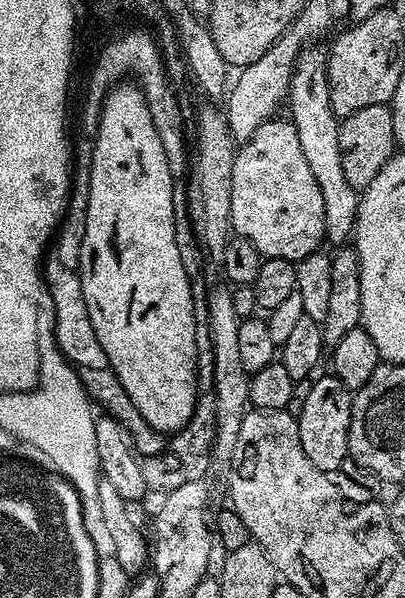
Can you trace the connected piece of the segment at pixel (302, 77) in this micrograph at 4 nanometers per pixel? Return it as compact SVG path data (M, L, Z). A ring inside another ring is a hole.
M316 46L301 51L296 59L296 68L292 71L286 108L289 108L292 125L298 130L298 142L302 142L302 154L306 154L306 163L322 190L322 210L326 218L324 239L332 246L344 246L353 239L356 231L356 215L360 209L361 193L350 182L346 182L346 173L342 171L342 150L340 149L340 126L336 111L330 102L328 86L328 61L325 53Z

